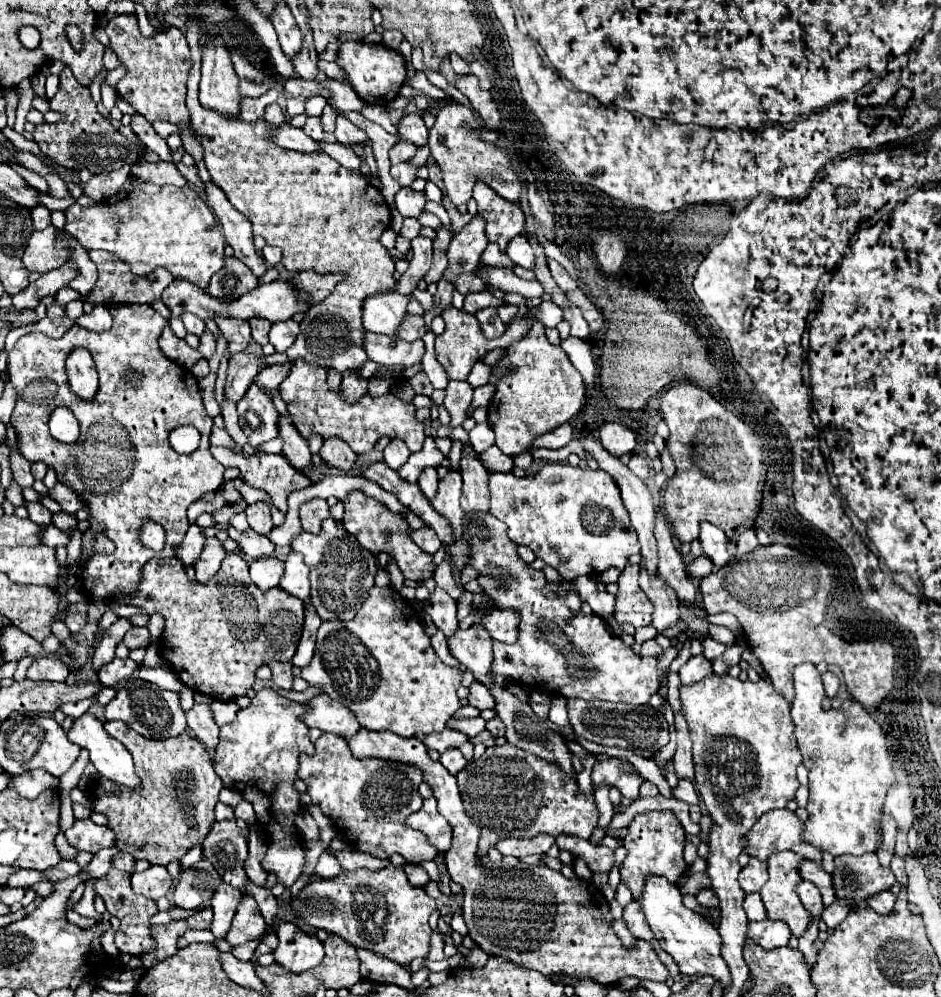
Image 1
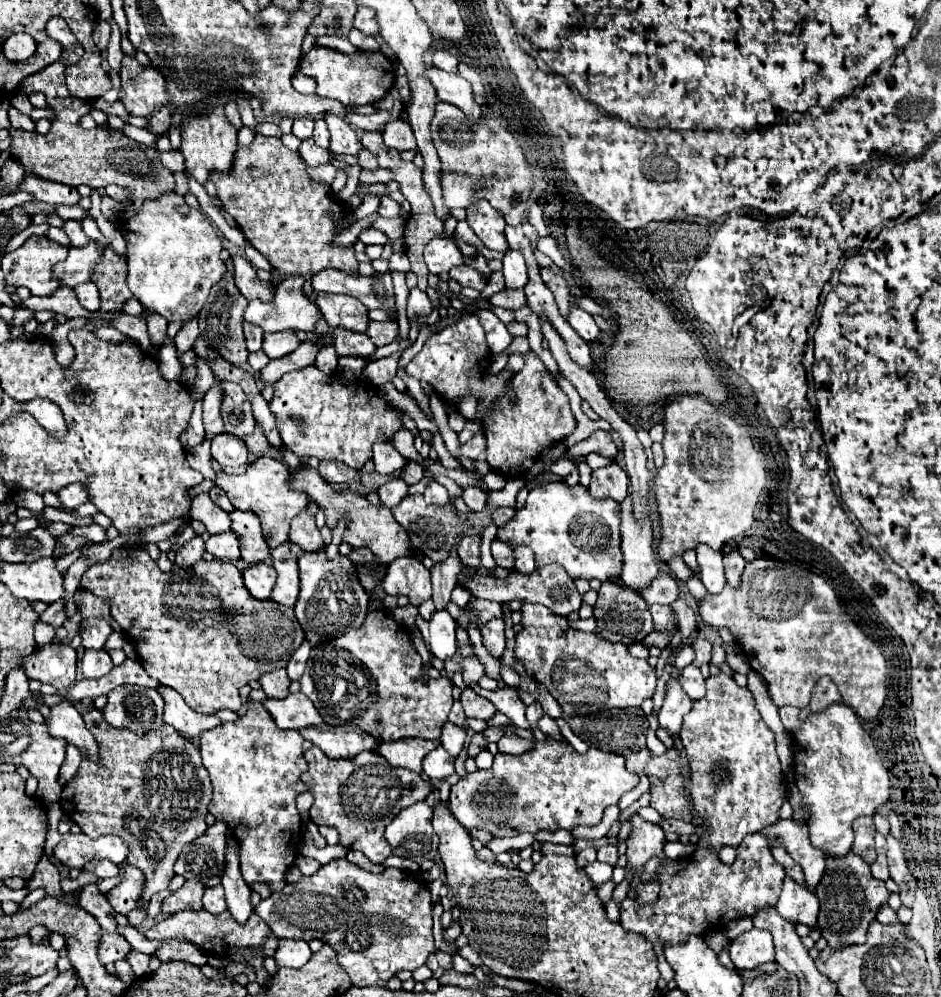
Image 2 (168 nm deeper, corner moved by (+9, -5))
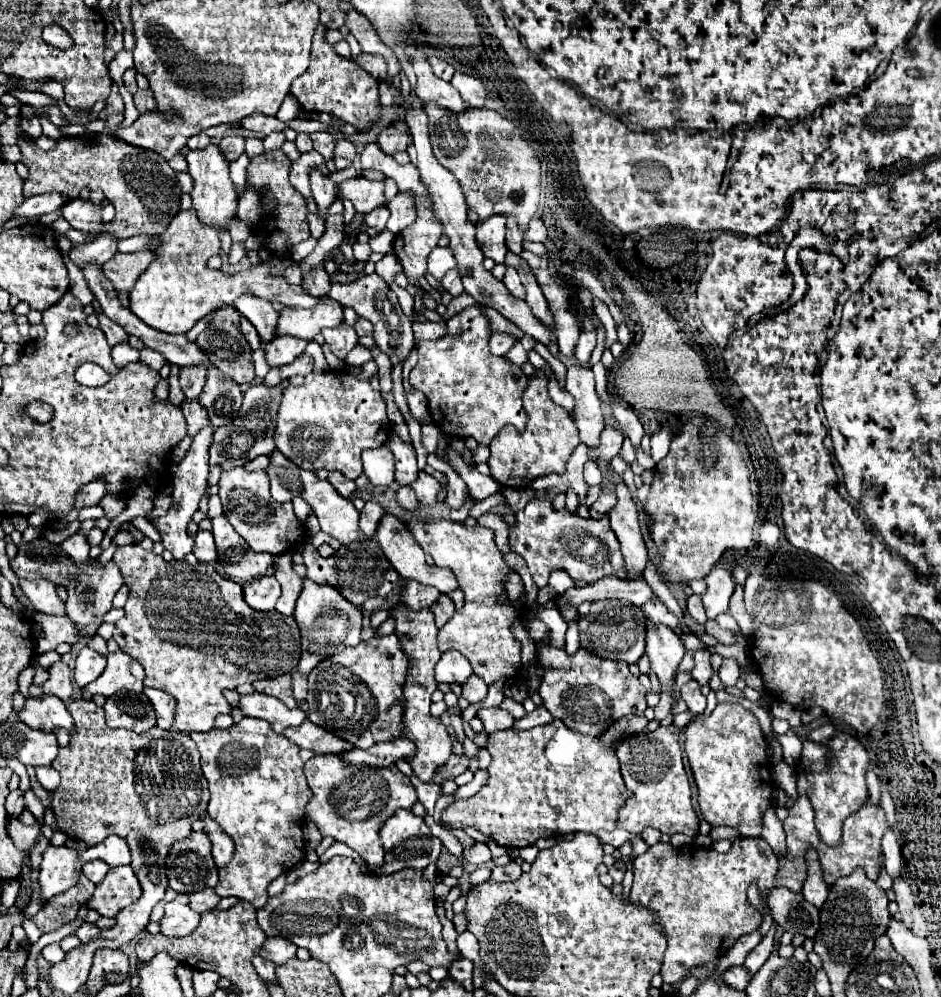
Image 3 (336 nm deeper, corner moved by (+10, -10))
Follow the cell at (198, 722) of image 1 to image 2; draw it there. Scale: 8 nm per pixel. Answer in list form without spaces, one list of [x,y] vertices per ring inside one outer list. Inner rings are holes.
[[[160,685],[158,691],[166,701],[164,723],[172,725],[186,739],[194,741],[194,739],[198,739],[198,735],[202,735],[204,731],[214,729],[220,723],[220,719],[216,715],[200,715],[198,711],[192,711],[184,703],[184,699],[176,691],[172,691],[170,687]]]

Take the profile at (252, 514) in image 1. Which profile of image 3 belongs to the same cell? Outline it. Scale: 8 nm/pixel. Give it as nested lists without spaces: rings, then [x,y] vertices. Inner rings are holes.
[[[225,516],[211,518],[211,534],[219,552],[221,572],[235,582],[251,582],[265,576],[273,564],[273,556],[259,554],[249,548],[249,544],[233,530]]]

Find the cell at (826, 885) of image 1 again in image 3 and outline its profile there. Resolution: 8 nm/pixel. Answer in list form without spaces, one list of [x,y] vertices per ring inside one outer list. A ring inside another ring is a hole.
[[[767,808],[761,816],[763,820],[763,830],[761,830],[761,838],[773,848],[773,852],[785,852],[785,832],[783,832],[783,824],[775,814],[775,808]]]

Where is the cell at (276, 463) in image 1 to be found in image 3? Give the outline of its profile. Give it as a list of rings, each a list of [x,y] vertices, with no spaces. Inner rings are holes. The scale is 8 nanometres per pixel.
[[[239,466],[229,472],[223,472],[219,480],[219,498],[223,504],[225,518],[255,552],[267,552],[271,556],[277,556],[279,552],[291,552],[291,548],[295,550],[305,540],[307,532],[303,522],[297,520],[293,504],[275,504],[271,500],[269,478],[263,470],[247,472],[243,466]]]

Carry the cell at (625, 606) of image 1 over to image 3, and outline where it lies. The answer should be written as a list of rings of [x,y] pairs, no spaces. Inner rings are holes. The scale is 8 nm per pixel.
[[[597,600],[591,604],[591,612],[579,620],[579,636],[581,648],[599,658],[637,664],[645,654],[645,614],[627,600]]]

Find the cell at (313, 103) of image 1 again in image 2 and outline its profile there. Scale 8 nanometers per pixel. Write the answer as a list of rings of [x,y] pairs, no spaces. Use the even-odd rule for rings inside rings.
[[[298,117],[298,119],[294,119],[292,133],[296,137],[300,137],[300,139],[312,137],[312,129],[314,129],[314,119],[312,117]]]

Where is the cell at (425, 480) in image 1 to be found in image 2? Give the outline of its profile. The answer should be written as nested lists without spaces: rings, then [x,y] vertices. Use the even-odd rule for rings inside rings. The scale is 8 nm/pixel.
[[[408,461],[408,463],[406,463],[406,467],[404,467],[402,477],[404,477],[404,481],[406,481],[408,485],[416,485],[416,483],[420,483],[420,481],[422,481],[422,477],[424,477],[424,469],[422,469],[418,463]]]

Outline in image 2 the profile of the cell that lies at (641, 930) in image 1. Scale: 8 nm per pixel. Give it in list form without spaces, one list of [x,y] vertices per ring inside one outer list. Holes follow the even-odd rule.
[[[760,833],[746,835],[736,847],[736,853],[736,861],[730,867],[724,865],[714,851],[694,851],[690,857],[666,863],[650,859],[644,867],[644,879],[650,879],[656,873],[660,875],[660,899],[648,907],[638,907],[628,897],[622,901],[620,925],[626,931],[644,935],[648,943],[658,947],[656,957],[662,965],[662,977],[666,981],[672,981],[672,967],[666,963],[662,953],[664,941],[680,943],[690,933],[704,935],[710,923],[708,917],[716,917],[710,925],[718,927],[720,919],[726,923],[740,917],[752,917],[756,909],[776,905],[784,881],[784,869],[774,861],[768,841]]]

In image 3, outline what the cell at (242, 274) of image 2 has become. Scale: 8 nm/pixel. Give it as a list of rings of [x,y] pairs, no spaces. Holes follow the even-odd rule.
[[[243,294],[239,300],[235,300],[233,308],[257,328],[263,344],[267,344],[267,340],[275,338],[275,324],[277,324],[279,312],[273,308],[271,302],[255,298],[251,294]]]

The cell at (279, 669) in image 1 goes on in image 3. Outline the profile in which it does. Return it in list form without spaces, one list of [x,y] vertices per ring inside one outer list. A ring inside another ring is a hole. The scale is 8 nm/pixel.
[[[283,674],[277,678],[269,678],[269,680],[259,680],[259,682],[253,682],[251,686],[261,694],[279,698],[287,708],[297,706],[295,698],[293,698],[293,690],[291,690],[291,674]]]

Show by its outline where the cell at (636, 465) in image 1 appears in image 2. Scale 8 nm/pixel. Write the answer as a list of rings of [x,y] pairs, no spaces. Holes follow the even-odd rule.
[[[610,463],[608,467],[600,467],[592,471],[592,481],[590,481],[590,495],[596,499],[614,499],[622,503],[628,495],[628,473],[618,465]]]

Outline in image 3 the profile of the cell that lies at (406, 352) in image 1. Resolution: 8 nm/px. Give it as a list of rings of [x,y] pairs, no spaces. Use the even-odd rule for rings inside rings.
[[[341,324],[337,328],[325,328],[321,334],[325,338],[325,344],[331,348],[331,352],[341,360],[345,360],[345,356],[357,346],[359,340],[359,336],[355,336],[353,326],[349,324]]]

